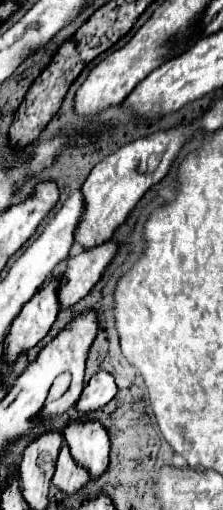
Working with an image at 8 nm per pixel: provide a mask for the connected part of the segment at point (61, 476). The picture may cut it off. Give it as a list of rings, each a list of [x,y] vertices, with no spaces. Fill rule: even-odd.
[[[63,444],[61,452],[59,452],[59,460],[57,460],[57,470],[53,476],[53,486],[61,488],[61,492],[65,492],[65,494],[75,494],[81,488],[85,488],[89,480],[91,480],[91,476],[87,474],[87,470],[83,470],[81,466],[75,464],[75,460],[69,454],[69,446]]]

